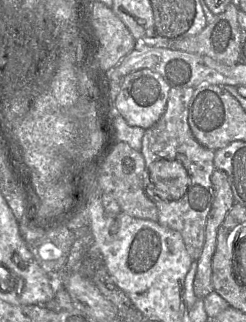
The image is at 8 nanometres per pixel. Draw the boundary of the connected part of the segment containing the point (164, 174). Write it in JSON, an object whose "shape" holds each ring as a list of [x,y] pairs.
{"shape":[[[160,159],[153,162],[149,176],[155,187],[172,200],[182,198],[190,185],[188,173],[179,161]]]}

